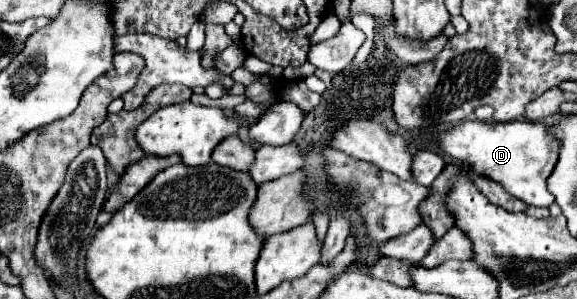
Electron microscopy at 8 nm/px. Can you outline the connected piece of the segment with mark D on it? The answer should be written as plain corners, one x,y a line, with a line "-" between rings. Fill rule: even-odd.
465,120
441,134
443,154
451,156
457,164
469,164
473,172
503,184
503,188
511,196
539,208
549,208
553,204
553,196
547,190
547,178
557,164
559,148
561,142
557,142
549,132
549,124
533,120
513,120
497,124

